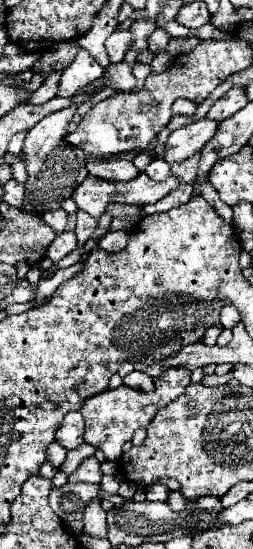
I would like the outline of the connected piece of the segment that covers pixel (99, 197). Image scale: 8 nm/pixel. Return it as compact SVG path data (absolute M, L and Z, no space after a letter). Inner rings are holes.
M139 173L139 177L127 181L127 183L117 183L117 181L105 181L97 177L87 177L75 191L73 191L73 201L89 213L91 217L99 219L107 205L111 203L127 203L127 205L139 205L139 203L155 203L163 199L169 191L179 187L179 179L171 175L167 183L155 183L149 179L145 173Z

